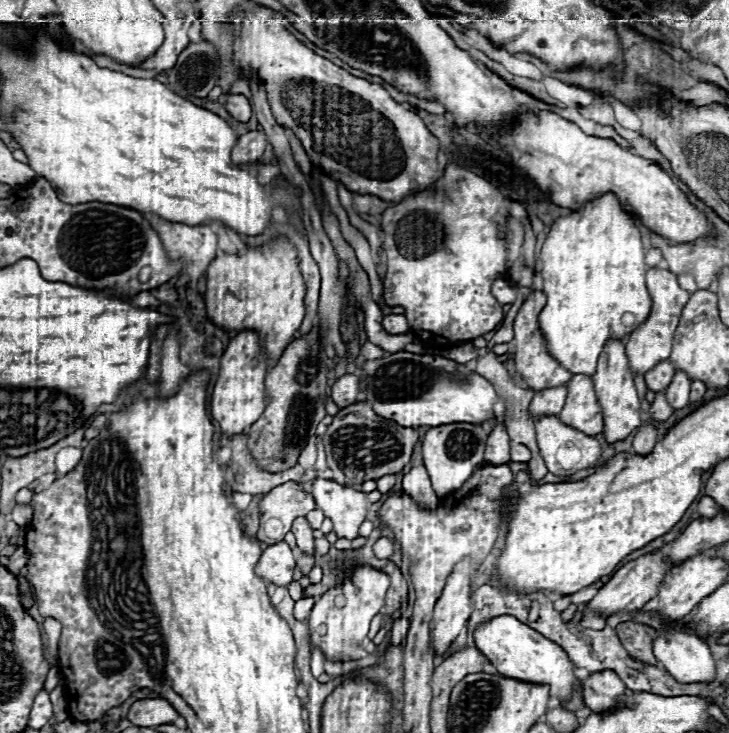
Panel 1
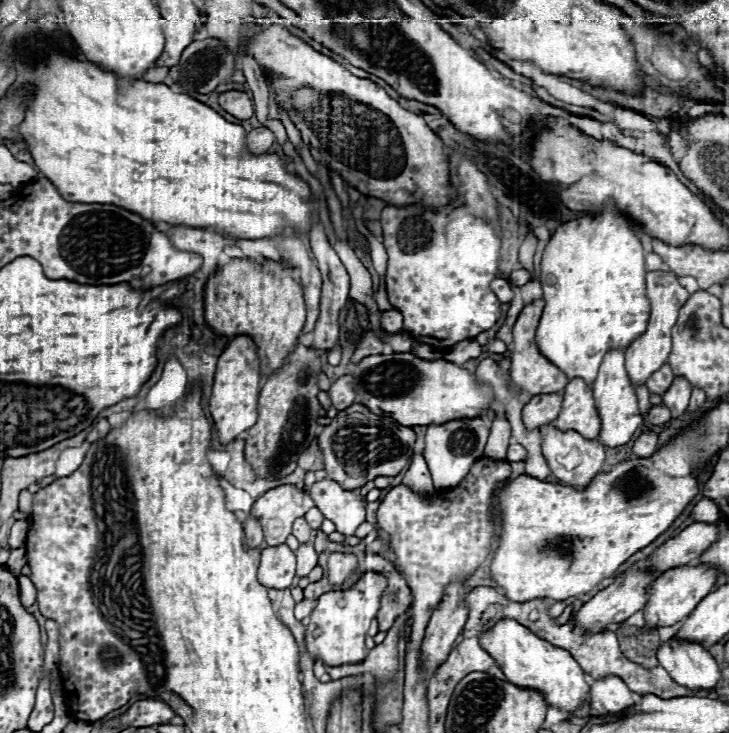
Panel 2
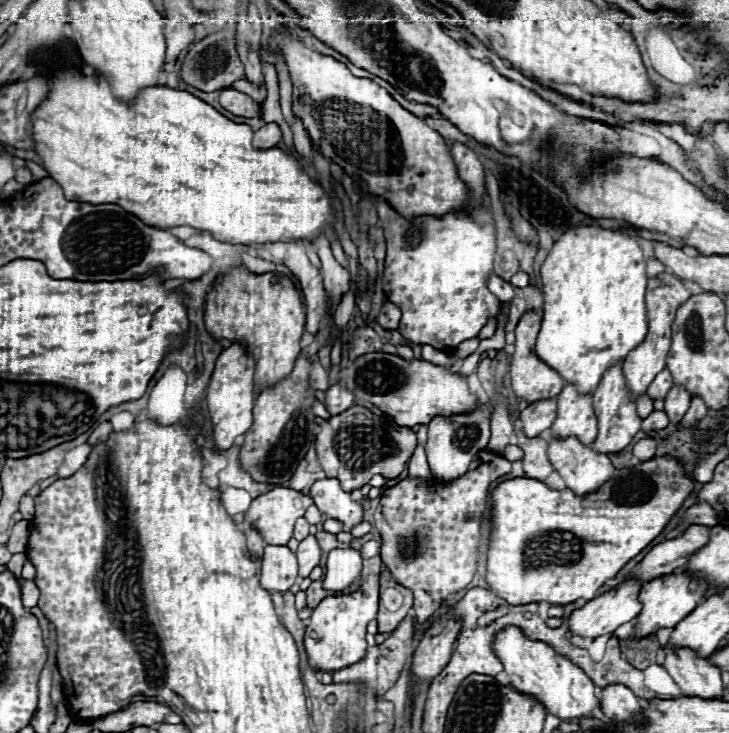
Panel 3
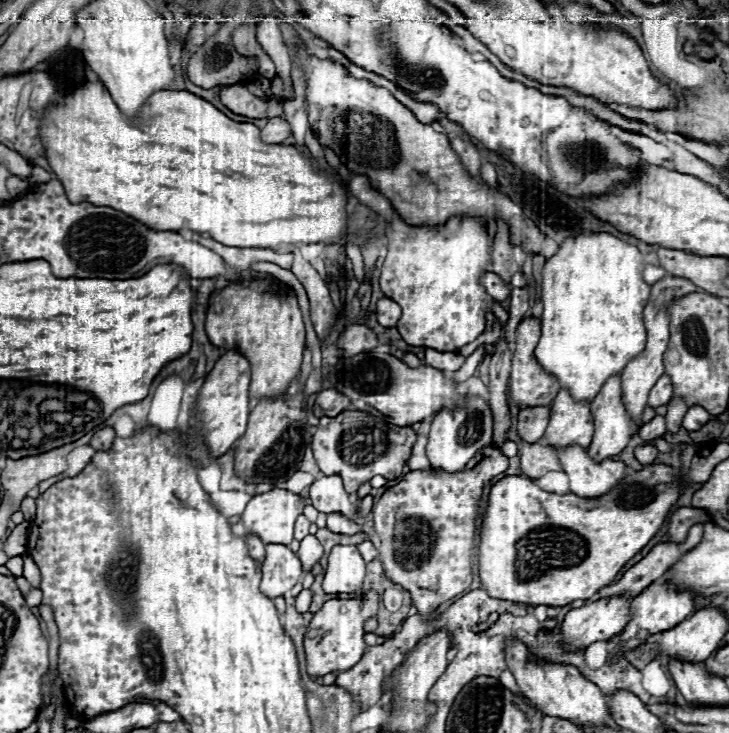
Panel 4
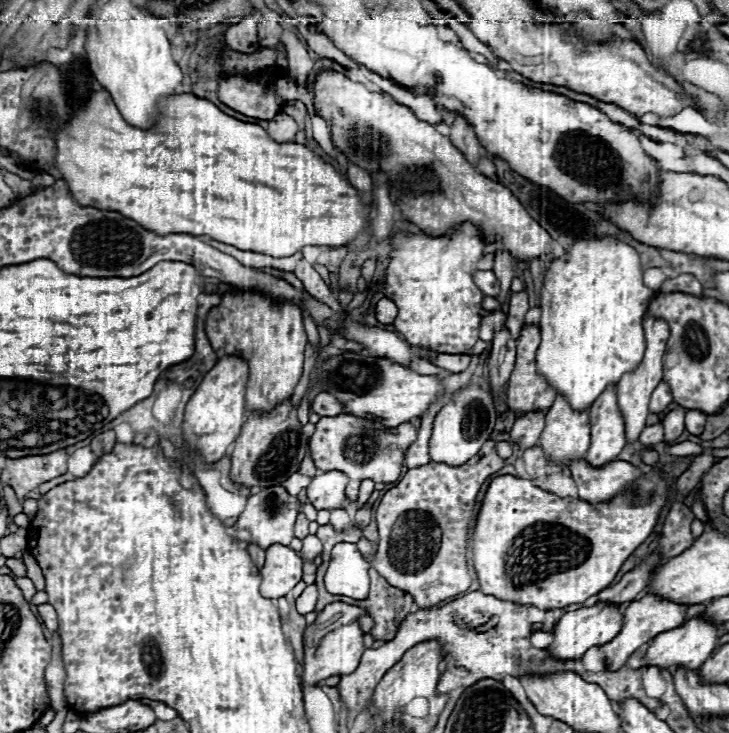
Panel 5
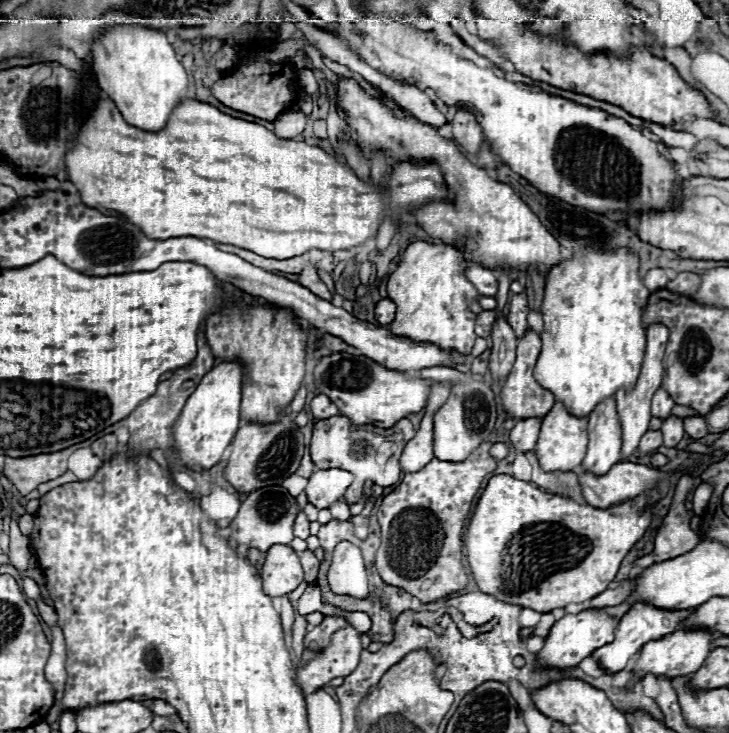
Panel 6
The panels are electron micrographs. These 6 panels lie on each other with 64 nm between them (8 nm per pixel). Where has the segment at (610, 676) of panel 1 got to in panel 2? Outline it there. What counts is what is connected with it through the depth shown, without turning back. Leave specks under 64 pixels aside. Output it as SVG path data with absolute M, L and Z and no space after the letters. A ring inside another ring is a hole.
M616 676L596 680L590 688L590 706L602 716L606 716L606 714L620 716L620 714L628 712L634 704L636 702L632 698L632 692Z

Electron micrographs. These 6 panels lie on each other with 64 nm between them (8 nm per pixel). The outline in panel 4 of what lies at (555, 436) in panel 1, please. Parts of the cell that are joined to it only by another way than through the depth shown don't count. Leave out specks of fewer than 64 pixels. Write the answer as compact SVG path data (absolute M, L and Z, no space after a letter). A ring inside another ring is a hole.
M580 446L558 450L558 458L570 478L572 492L580 498L604 496L628 474L628 466L624 462L602 460L596 464Z

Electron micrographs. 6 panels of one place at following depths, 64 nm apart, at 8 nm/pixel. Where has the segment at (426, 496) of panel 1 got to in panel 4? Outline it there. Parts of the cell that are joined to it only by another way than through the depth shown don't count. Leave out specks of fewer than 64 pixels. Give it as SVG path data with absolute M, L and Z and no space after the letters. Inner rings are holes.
M426 434L418 436L418 442L416 442L414 448L412 448L412 456L408 458L410 470L416 470L416 468L428 468L428 466L430 466L428 458L426 458L426 442L428 442L428 436L426 436Z

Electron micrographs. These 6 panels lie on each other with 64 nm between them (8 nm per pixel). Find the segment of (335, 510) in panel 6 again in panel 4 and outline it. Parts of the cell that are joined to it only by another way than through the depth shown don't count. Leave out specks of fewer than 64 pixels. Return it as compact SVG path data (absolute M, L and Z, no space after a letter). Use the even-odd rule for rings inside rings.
M338 512L328 514L326 528L332 530L332 532L336 532L336 534L354 535L363 532L363 528L360 525L352 522L352 520L348 520L346 516L342 516L342 514L338 514Z

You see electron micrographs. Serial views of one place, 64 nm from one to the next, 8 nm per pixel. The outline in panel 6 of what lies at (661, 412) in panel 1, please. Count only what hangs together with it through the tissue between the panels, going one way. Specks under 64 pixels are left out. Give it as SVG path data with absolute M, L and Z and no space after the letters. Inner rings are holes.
M648 430L642 440L640 440L640 454L642 456L650 456L654 452L658 452L658 448L662 446L662 432L656 432L656 430Z

